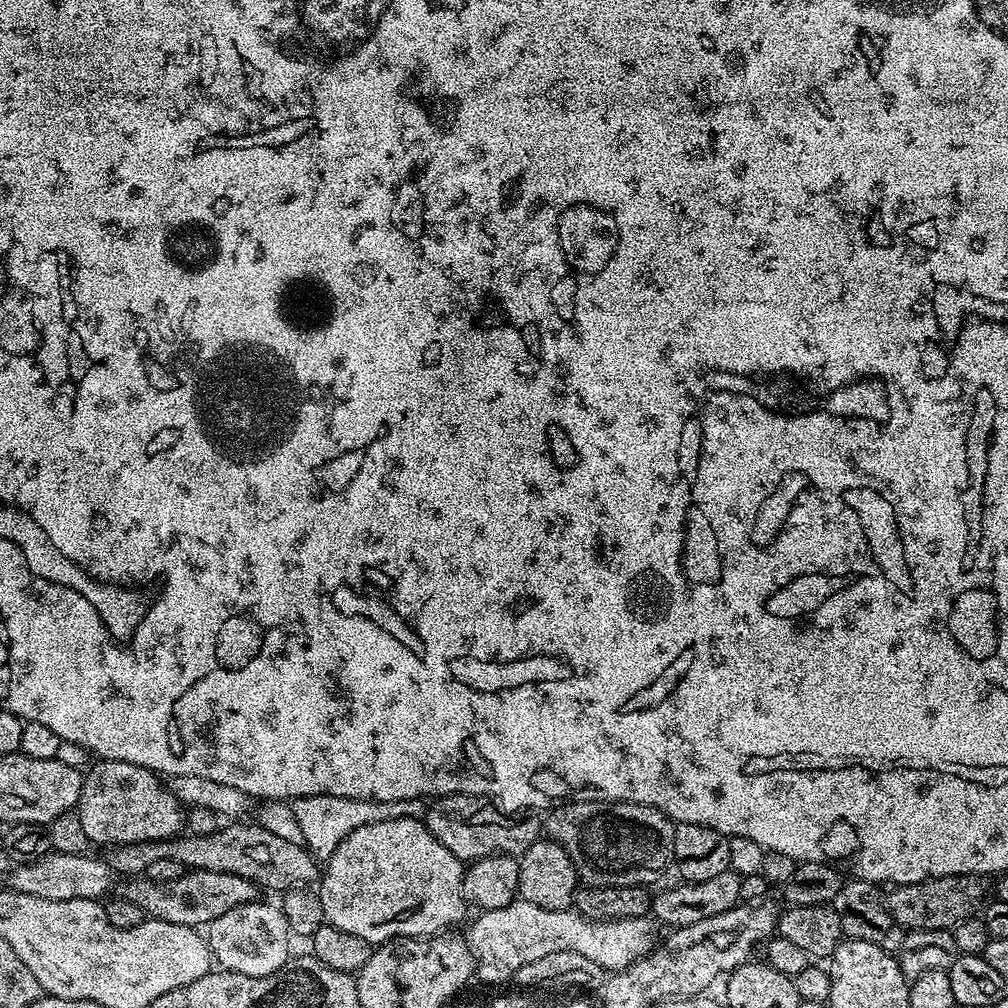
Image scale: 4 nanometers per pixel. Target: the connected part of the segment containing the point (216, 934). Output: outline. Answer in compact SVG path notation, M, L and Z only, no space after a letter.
M257 902L226 910L222 918L213 918L206 928L206 939L211 959L221 969L246 974L269 976L278 971L290 959L288 939L290 933L283 911L272 904Z

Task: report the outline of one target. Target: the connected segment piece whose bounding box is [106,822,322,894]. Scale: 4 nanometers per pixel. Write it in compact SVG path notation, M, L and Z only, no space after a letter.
M228 822L214 834L205 836L181 834L171 840L118 844L107 849L106 861L117 877L140 878L153 862L159 862L161 858L174 858L174 862L182 862L185 870L238 874L238 878L254 882L257 889L269 888L277 894L291 892L294 888L308 888L319 881L321 865L306 847L278 838L257 822L246 823Z

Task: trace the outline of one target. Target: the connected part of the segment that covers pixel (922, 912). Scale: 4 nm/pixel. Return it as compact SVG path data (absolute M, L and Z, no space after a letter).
M943 876L913 884L897 884L887 893L888 912L893 921L905 930L949 930L977 915L985 907L985 881L978 876Z

